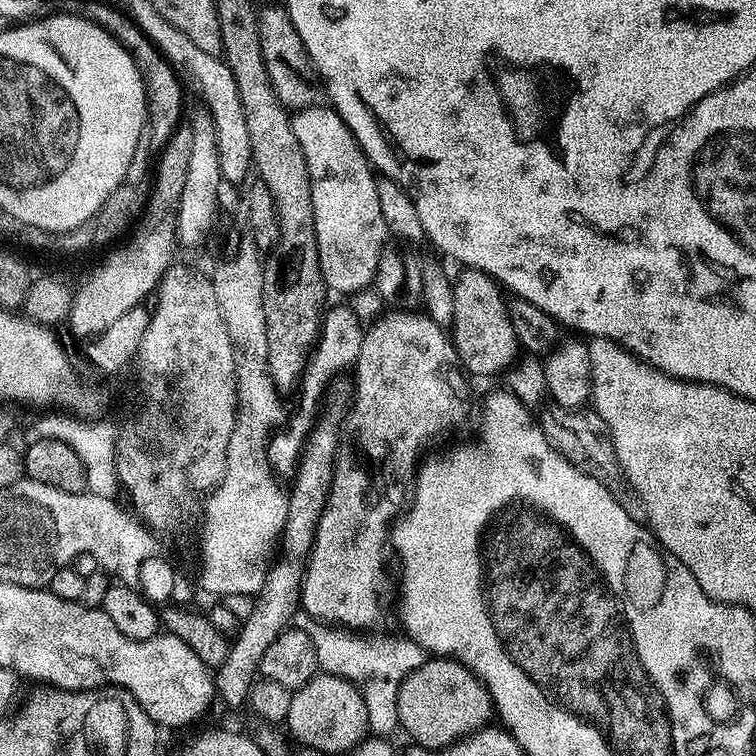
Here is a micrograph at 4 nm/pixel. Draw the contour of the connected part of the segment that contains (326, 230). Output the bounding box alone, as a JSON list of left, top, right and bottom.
[292,106,390,294]

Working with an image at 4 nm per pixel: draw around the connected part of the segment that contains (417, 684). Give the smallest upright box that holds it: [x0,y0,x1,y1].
[397,658,494,748]

